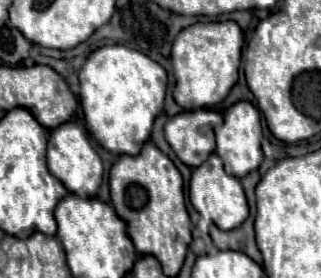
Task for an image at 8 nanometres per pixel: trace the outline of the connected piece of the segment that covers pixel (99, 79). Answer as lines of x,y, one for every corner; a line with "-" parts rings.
113,44
113,46
101,46
89,54
83,68
79,70
79,82
81,82
79,100
81,100
83,112
85,112
85,124
91,136
109,152
135,156
141,150
143,142
149,140
155,116
163,110
163,100
165,100
165,90
167,90
165,68
139,50

